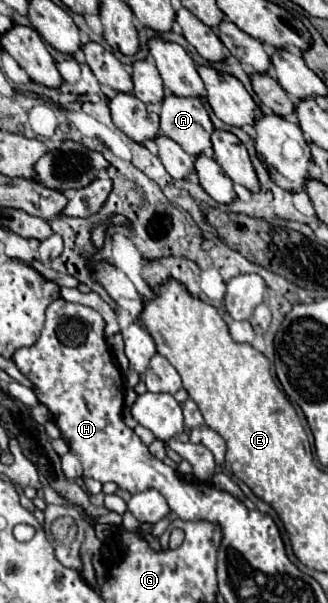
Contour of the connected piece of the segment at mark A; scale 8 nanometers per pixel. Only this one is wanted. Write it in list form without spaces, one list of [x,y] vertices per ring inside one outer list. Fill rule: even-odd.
[[[166,95],[160,113],[162,135],[176,141],[186,153],[198,157],[200,153],[212,153],[210,135],[214,125],[200,99]]]

